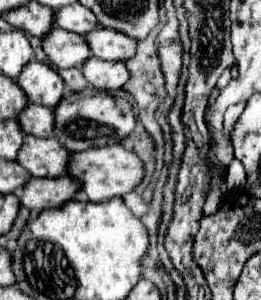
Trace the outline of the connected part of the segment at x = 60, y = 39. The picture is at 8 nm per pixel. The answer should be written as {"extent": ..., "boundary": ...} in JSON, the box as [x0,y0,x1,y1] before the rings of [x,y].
{"extent":[42,28,90,68],"boundary":[[[56,28],[42,38],[42,50],[58,68],[78,68],[84,64],[84,58],[90,56],[84,36],[68,34],[66,30]]]}

